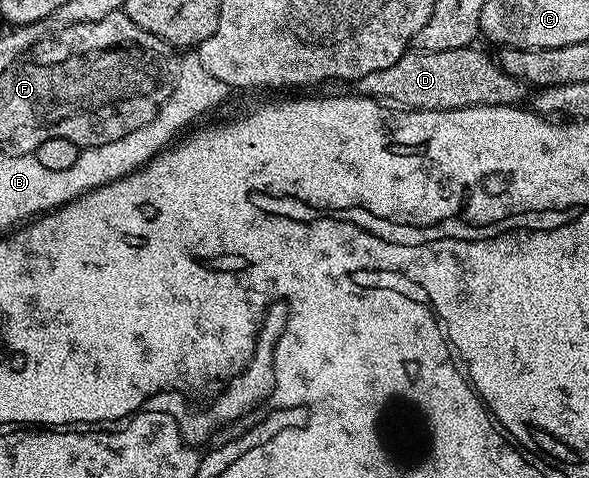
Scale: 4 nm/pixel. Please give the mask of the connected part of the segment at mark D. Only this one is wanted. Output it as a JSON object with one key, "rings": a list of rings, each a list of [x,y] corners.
{"rings":[[[473,45],[462,49],[446,49],[442,53],[409,49],[405,55],[398,57],[398,61],[394,61],[394,65],[390,65],[390,69],[355,80],[355,94],[371,95],[397,108],[413,111],[449,111],[459,107],[523,104],[525,84],[510,77],[510,73],[501,69],[493,56],[491,59],[478,48]]]}

